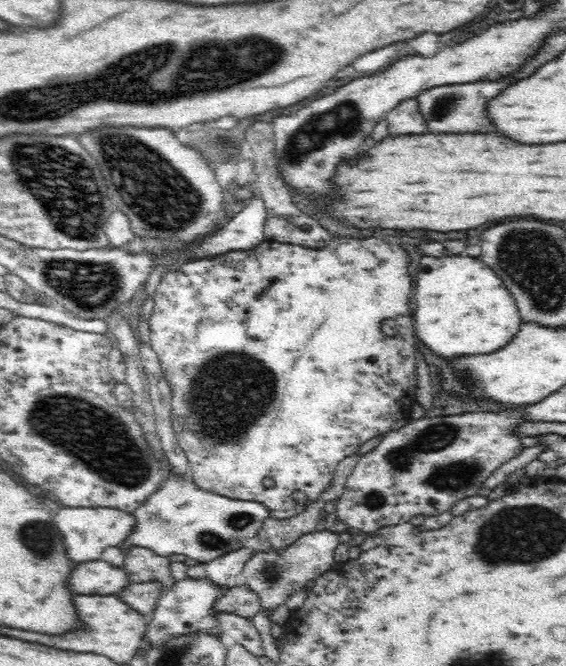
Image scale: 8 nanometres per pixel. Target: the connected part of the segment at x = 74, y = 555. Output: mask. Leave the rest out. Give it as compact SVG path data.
M60 505L57 512L50 512L53 516L55 526L60 530L62 541L66 545L66 558L78 563L80 561L100 560L102 552L110 546L117 544L127 535L127 532L134 527L132 514L126 513L117 508L82 508L76 505L70 508L69 505Z

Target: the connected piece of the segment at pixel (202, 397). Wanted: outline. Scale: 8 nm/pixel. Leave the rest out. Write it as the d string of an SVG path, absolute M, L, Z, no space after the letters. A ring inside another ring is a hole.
M334 238L330 244L327 244L326 241L322 245L322 248L318 249L310 249L296 244L286 244L284 241L267 239L266 241L260 241L258 245L255 245L254 249L243 249L242 251L231 251L228 254L219 254L216 255L216 258L212 258L212 260L196 258L196 262L188 262L180 272L164 274L164 280L156 288L156 296L154 296L156 306L154 306L154 314L150 318L150 328L152 328L150 347L158 355L160 367L164 371L164 377L166 377L168 385L170 385L170 391L172 391L172 426L175 428L178 444L182 448L182 451L186 453L187 460L190 462L191 476L194 477L194 481L197 482L198 486L201 486L204 490L209 490L210 493L228 496L232 500L248 500L262 503L262 505L266 505L267 511L271 512L271 517L278 520L290 519L296 516L300 510L305 510L304 506L299 505L292 499L294 492L306 493L307 497L312 501L315 501L322 493L329 493L332 491L333 476L340 465L353 454L361 453L362 448L366 448L364 442L368 442L372 438L378 438L380 436L378 432L388 432L390 428L394 428L394 424L398 422L398 419L401 419L402 415L409 411L412 400L416 400L416 358L414 358L414 352L417 351L417 348L413 345L414 340L409 339L409 332L412 332L412 326L410 326L412 324L412 310L410 310L408 302L410 302L412 280L410 280L410 274L408 273L408 263L409 256L405 248L398 248L396 244L382 242L382 240L376 240L376 238L362 238L362 240ZM384 320L396 320L399 331L402 331L402 335L406 335L406 340L382 340L382 338L386 338L384 332L382 332L382 324L380 324ZM384 344L392 344L392 346L396 344L398 346L396 352L390 350L388 354L406 354L406 356L378 356L378 354L386 354L382 350Z

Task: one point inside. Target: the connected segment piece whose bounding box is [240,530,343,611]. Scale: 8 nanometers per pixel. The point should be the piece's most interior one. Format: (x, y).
(272, 576)

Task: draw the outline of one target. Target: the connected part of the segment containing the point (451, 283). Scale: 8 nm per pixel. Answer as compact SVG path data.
M465 253L462 255L444 256L444 257L426 257L420 258L420 264L426 264L426 266L420 266L420 272L416 274L416 292L414 292L414 302L416 302L416 310L414 310L414 328L416 328L416 336L422 340L422 344L432 350L434 354L438 354L442 358L447 356L462 355L463 353L490 353L494 349L498 349L500 345L503 345L518 329L520 324L523 324L522 319L518 316L518 310L515 308L513 298L510 296L510 291L506 290L500 282L498 275L494 274L494 271L480 258L473 258Z

